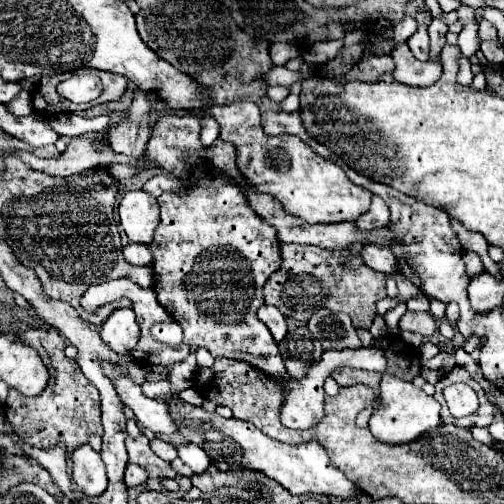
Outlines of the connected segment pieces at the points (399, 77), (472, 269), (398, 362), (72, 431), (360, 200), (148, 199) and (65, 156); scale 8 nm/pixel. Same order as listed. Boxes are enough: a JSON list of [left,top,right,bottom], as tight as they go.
[[391,43,441,87],[463,251,484,277],[379,335,421,381],[3,329,103,457],[207,101,371,225],[119,191,159,245],[21,137,133,177]]

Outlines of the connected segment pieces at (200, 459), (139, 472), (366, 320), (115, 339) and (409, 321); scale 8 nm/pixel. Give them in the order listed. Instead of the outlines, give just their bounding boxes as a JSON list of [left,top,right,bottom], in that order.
[[175,443,211,473],[125,463,147,487],[265,245,387,329],[101,309,139,355],[399,311,435,337]]

